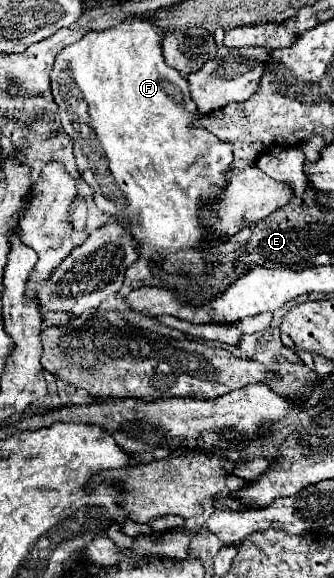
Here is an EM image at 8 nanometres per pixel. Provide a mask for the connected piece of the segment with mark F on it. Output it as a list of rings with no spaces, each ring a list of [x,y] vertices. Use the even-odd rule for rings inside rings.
[[[129,18],[103,32],[89,32],[57,54],[51,72],[51,92],[59,106],[63,130],[73,138],[77,172],[95,190],[97,208],[129,228],[139,258],[157,264],[167,274],[185,274],[201,282],[203,276],[215,272],[215,264],[209,260],[213,254],[207,248],[209,242],[201,240],[197,208],[201,208],[201,196],[217,196],[217,192],[227,188],[225,174],[233,162],[233,146],[193,124],[201,114],[189,94],[187,80],[165,64],[161,40],[161,30],[141,18]]]

